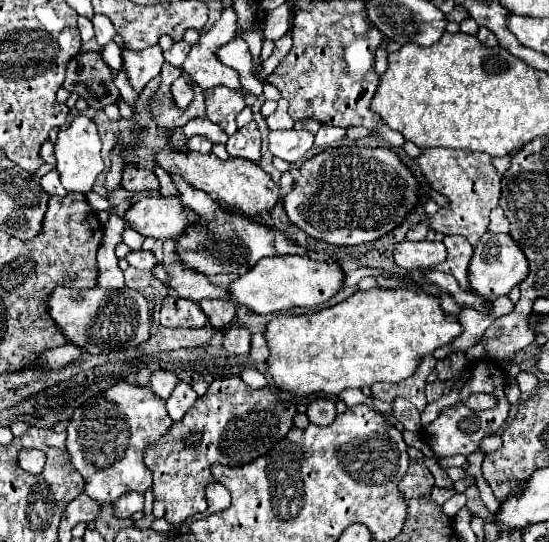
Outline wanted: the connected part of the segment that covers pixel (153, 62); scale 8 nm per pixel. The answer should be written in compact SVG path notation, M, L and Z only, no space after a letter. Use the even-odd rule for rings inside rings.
M116 34L113 39L120 49L122 49L122 61L124 61L124 71L128 73L128 79L130 79L130 85L134 87L136 93L142 91L142 87L160 73L160 67L164 63L164 57L162 57L162 49L160 45L152 45L152 47L146 47L142 51L132 51L124 45L124 39Z

